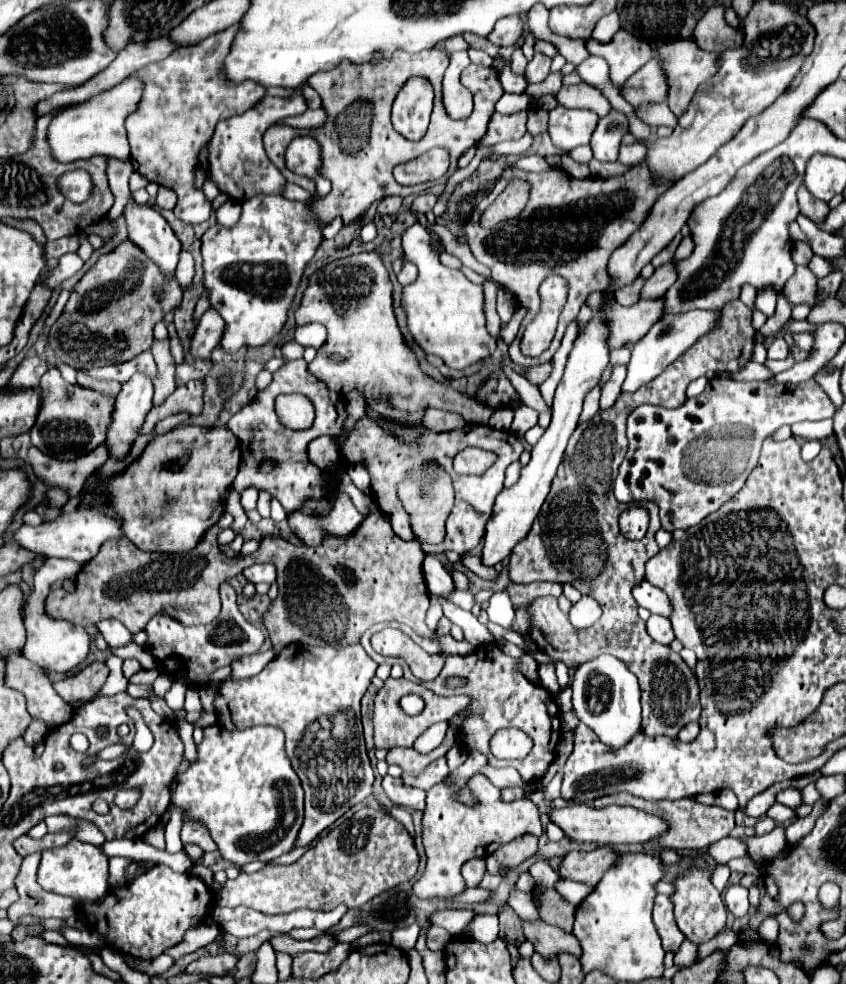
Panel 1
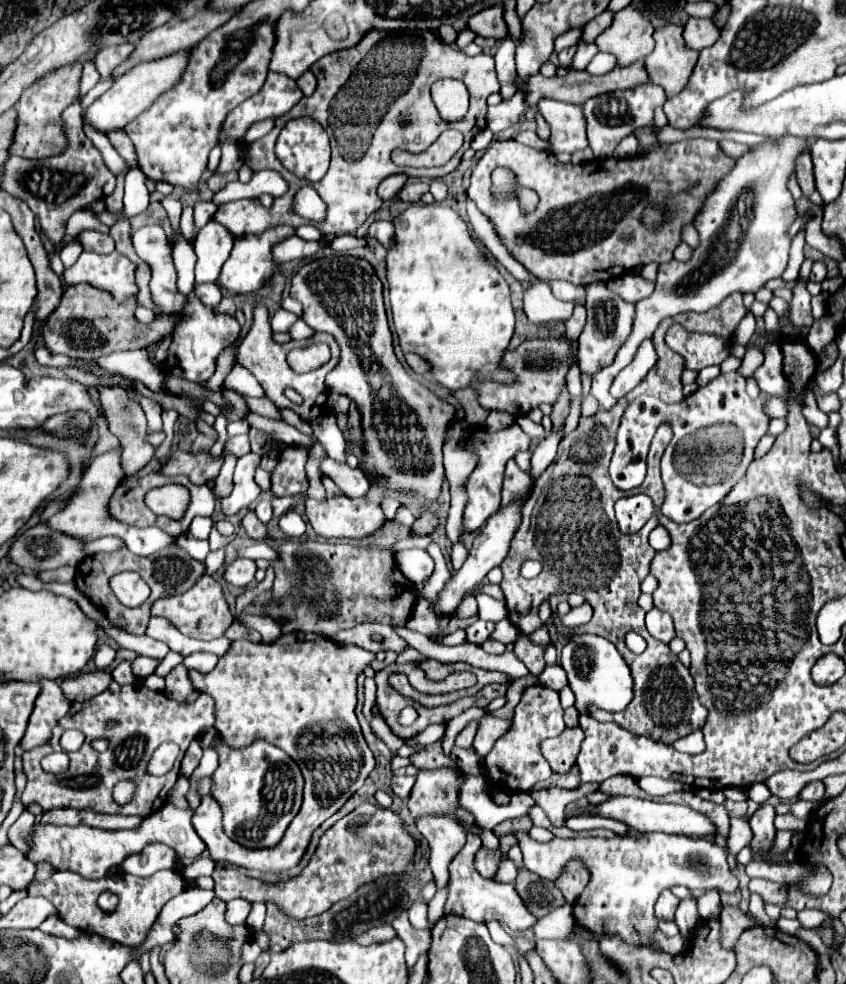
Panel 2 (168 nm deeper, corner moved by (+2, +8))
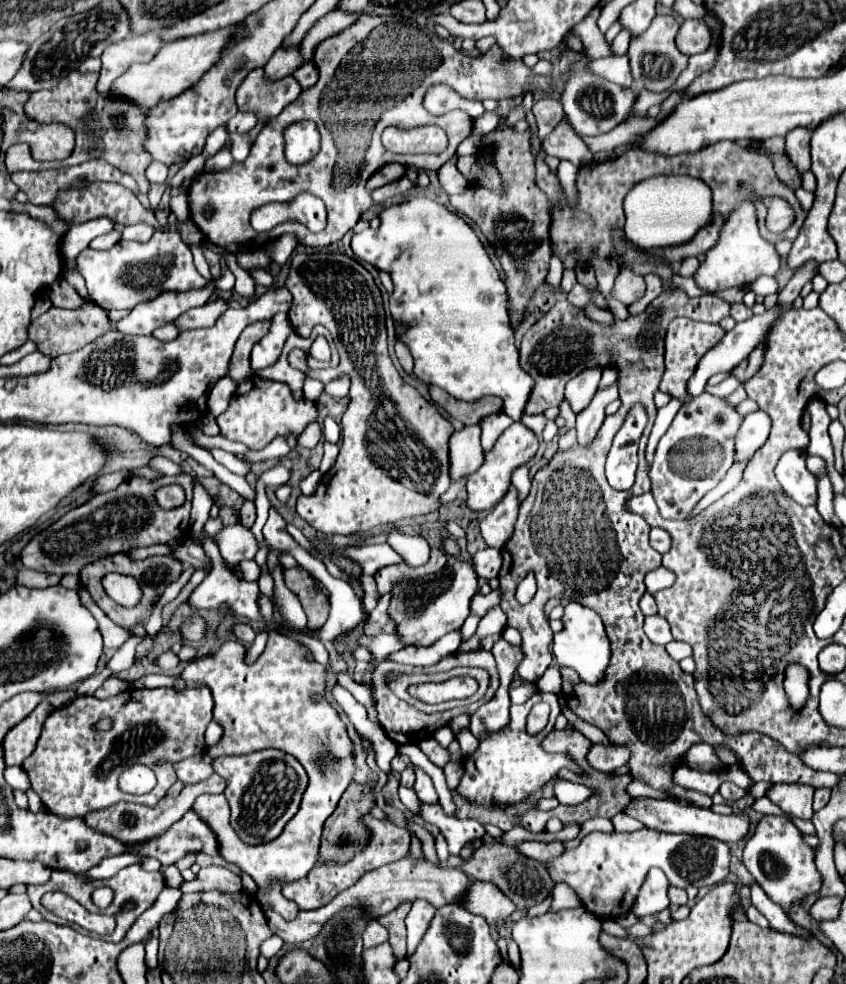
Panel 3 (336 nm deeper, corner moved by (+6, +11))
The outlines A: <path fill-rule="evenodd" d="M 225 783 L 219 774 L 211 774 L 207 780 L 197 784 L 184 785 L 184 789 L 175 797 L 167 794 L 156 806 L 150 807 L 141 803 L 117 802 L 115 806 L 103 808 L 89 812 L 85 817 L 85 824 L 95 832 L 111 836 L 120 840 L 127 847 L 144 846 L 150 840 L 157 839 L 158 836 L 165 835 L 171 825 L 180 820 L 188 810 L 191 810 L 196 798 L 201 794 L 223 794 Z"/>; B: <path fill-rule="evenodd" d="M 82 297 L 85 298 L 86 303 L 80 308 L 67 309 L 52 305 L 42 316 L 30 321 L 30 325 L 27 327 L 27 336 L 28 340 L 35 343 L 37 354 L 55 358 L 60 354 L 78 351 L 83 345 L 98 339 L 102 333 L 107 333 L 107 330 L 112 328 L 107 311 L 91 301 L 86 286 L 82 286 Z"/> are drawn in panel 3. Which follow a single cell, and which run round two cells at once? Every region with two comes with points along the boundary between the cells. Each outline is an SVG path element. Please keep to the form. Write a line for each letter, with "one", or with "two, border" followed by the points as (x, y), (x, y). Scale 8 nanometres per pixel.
A: one
B: one

